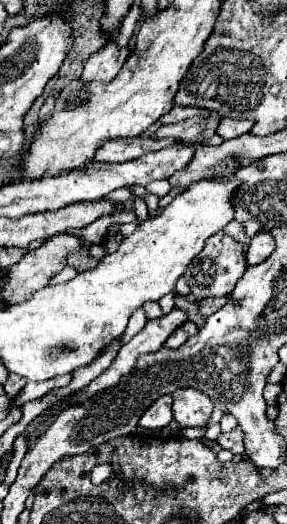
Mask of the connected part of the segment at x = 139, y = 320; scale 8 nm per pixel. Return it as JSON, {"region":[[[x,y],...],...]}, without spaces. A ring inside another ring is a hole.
{"region":[[[137,309],[135,312],[132,313],[128,322],[128,327],[124,331],[124,334],[114,340],[120,340],[122,345],[126,344],[126,342],[129,342],[130,339],[145,326],[146,322],[147,317],[143,309]]]}

